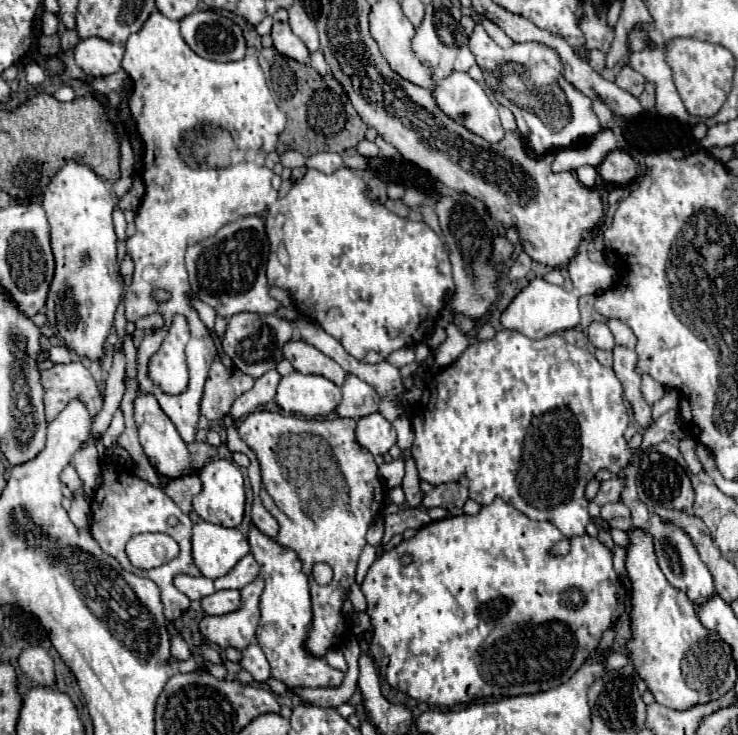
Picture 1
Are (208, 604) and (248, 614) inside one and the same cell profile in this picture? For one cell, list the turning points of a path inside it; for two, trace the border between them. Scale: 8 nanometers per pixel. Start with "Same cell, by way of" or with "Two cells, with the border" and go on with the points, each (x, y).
Two cells, with the border (204, 614), (210, 616), (221, 616), (234, 613), (235, 611), (239, 611), (239, 609), (241, 609), (242, 607), (242, 597), (240, 590)

